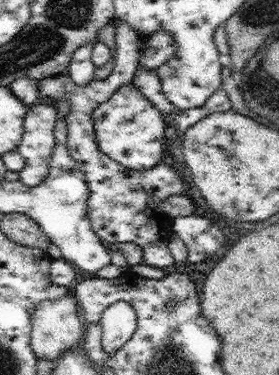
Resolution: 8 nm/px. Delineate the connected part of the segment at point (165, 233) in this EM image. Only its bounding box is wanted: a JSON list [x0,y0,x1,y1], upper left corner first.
[39,20,184,269]

